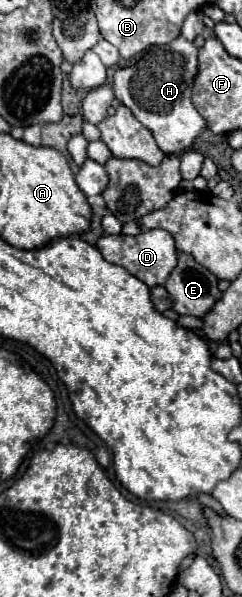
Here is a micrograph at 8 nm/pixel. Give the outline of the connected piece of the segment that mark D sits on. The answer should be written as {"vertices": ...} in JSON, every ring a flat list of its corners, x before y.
{"vertices":[[151,229,143,231,139,235,101,235,97,239,97,249,103,253,103,257,115,265,125,267,133,277,143,281,149,287,163,285,167,281,171,269,175,267,175,241,165,229]]}

